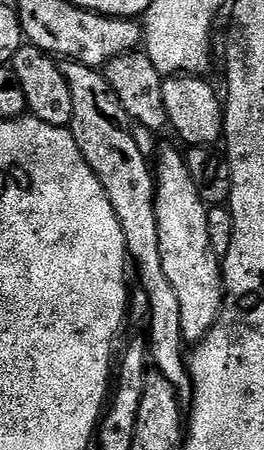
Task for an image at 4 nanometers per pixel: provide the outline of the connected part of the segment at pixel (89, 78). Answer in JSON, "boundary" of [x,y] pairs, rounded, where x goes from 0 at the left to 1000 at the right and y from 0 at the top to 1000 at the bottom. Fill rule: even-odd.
{"boundary":[[[246,133],[231,142],[231,162],[239,173],[254,173],[254,191],[269,191],[269,229],[284,242],[258,287],[277,296],[330,369],[345,369],[360,396],[375,396],[420,449],[420,467],[436,467],[436,484],[451,484],[485,576],[500,593],[504,587],[519,593],[534,636],[549,644],[549,667],[564,673],[557,771],[576,816],[617,831],[648,858],[663,858],[674,887],[689,893],[727,891],[731,842],[708,807],[708,760],[678,718],[678,662],[663,662],[663,642],[633,609],[617,609],[617,564],[602,564],[583,376],[568,353],[527,333],[500,307],[489,256],[466,244],[451,218],[436,218],[436,200],[420,200],[394,158],[314,147],[280,133]]]}

